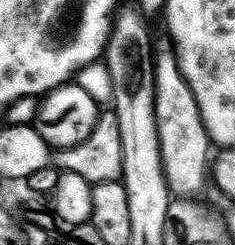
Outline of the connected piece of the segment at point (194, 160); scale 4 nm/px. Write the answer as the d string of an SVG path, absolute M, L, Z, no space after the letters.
M164 45L154 51L154 82L156 85L156 124L160 138L160 156L168 186L177 196L196 197L204 187L204 174L210 171L210 140L200 117L200 110L190 87L182 78L175 52Z

